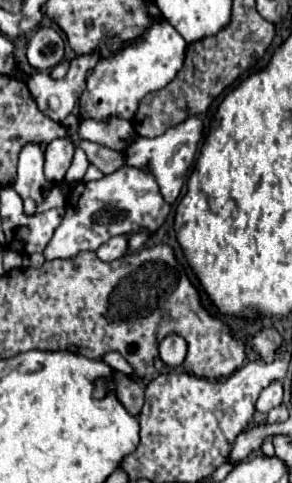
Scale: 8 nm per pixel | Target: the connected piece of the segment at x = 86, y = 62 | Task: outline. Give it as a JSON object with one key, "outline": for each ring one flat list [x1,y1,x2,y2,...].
{"outline":[[99,51,73,57,67,75,59,81,53,81,45,71,31,75,27,79,27,87,37,107,53,121,61,123,71,113,77,99,85,91,85,81,93,73,93,67,99,63,99,59,101,59]]}

